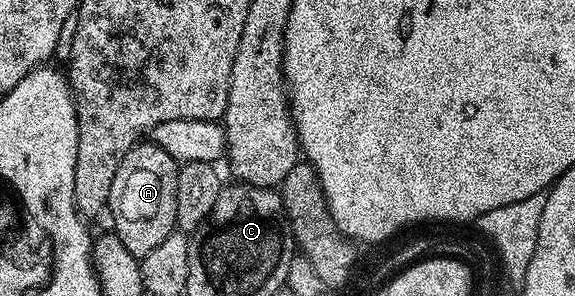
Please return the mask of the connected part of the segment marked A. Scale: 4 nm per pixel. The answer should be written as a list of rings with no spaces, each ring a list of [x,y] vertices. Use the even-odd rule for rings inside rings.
[[[139,141],[125,153],[124,160],[121,161],[117,169],[113,185],[109,191],[107,206],[110,207],[115,218],[114,234],[119,236],[121,245],[129,249],[137,257],[142,257],[145,253],[151,252],[165,237],[169,237],[171,232],[176,230],[175,218],[177,217],[177,173],[180,164],[175,162],[165,149],[161,149],[150,141]]]

